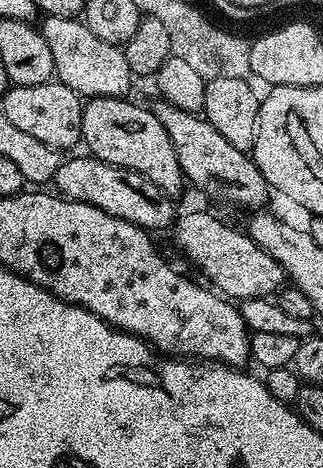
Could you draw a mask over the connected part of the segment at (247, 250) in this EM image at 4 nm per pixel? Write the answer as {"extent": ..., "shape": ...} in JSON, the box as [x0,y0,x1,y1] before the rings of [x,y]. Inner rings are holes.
{"extent":[171,210,286,300],"shape":[[[205,210],[182,213],[173,223],[171,234],[178,248],[189,257],[190,264],[206,278],[202,279],[216,293],[230,300],[269,298],[286,285],[284,269],[255,240],[249,238],[244,229],[236,230]]]}

